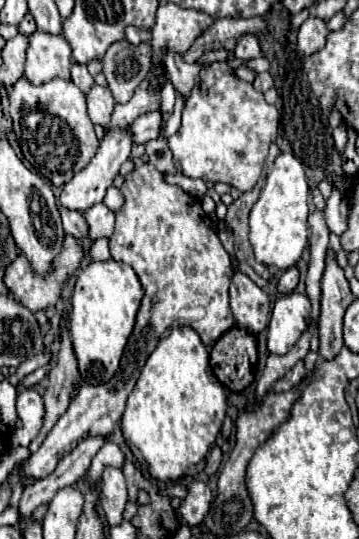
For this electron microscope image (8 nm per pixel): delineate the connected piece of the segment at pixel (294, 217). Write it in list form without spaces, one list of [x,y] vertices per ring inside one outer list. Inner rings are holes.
[[[281,152],[275,158],[273,170],[267,174],[265,186],[261,190],[259,200],[253,204],[249,214],[249,240],[255,250],[255,258],[279,270],[287,270],[295,266],[301,258],[307,242],[309,242],[309,184],[301,162],[287,152]]]

